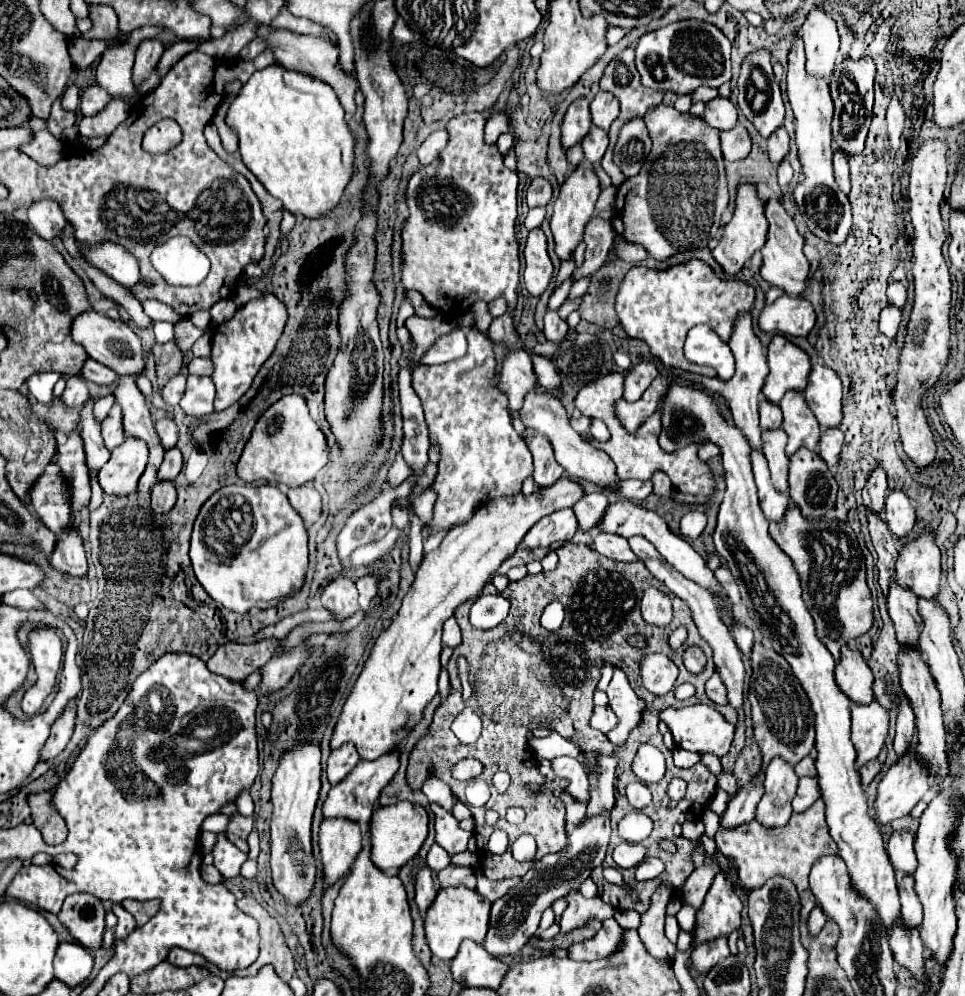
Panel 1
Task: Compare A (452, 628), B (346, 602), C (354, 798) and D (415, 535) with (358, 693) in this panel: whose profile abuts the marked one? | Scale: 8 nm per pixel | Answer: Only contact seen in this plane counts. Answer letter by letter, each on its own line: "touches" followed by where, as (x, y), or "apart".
A: touches (442, 630)
B: apart
C: touches (380, 755)
D: touches (420, 563)

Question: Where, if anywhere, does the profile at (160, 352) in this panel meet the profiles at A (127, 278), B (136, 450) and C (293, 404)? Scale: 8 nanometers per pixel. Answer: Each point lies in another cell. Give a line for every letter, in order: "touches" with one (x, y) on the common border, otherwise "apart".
A: apart
B: apart
C: apart

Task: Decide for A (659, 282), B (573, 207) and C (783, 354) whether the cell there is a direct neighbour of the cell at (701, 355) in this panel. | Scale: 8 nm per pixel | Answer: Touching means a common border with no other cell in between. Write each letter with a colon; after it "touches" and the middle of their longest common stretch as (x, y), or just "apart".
A: touches (698, 363)
B: apart
C: apart

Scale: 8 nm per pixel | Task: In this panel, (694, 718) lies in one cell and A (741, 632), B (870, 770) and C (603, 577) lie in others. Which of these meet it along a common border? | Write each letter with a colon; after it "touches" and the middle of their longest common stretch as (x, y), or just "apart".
A: apart
B: apart
C: touches (688, 705)

